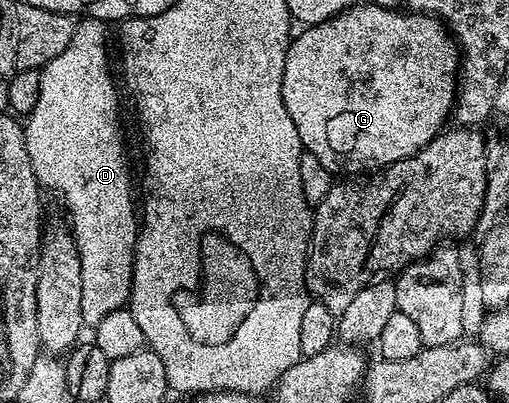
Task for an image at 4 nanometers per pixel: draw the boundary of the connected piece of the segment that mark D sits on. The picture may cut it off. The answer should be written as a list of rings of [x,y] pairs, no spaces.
[[[89,17],[75,22],[72,38],[60,57],[52,57],[52,61],[41,68],[40,98],[24,123],[28,157],[39,188],[55,191],[70,214],[68,226],[74,232],[74,244],[78,246],[80,281],[84,289],[80,309],[82,322],[86,325],[104,321],[108,313],[123,310],[129,304],[134,246],[138,243],[140,230],[139,209],[150,186],[151,146],[146,119],[141,119],[137,113],[118,115],[118,95],[108,73],[106,27],[103,20]]]

